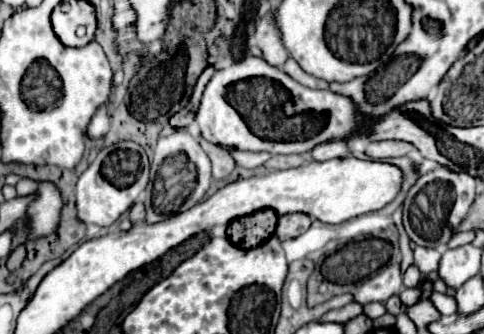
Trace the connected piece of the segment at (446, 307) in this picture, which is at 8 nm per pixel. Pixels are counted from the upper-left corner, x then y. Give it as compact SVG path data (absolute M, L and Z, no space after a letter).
M433 291L433 293L431 293L431 301L433 301L435 307L441 311L441 315L451 315L451 313L457 311L455 299L453 299L453 297L447 297L447 295L443 295L443 293Z

